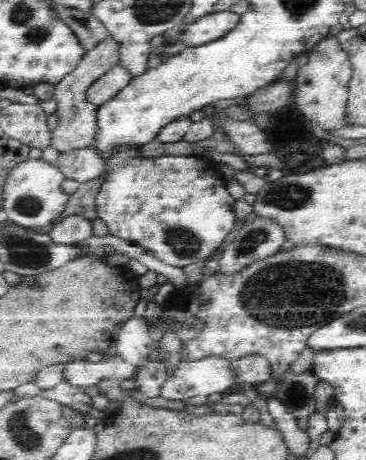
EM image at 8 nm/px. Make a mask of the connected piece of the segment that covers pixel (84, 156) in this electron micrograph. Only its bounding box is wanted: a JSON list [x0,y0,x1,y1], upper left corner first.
[54,146,107,183]

